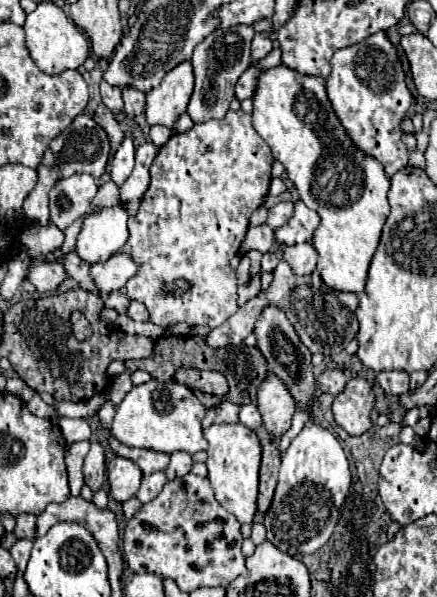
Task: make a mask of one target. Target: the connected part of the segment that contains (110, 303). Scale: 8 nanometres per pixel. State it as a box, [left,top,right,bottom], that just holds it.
[106,292,130,314]

